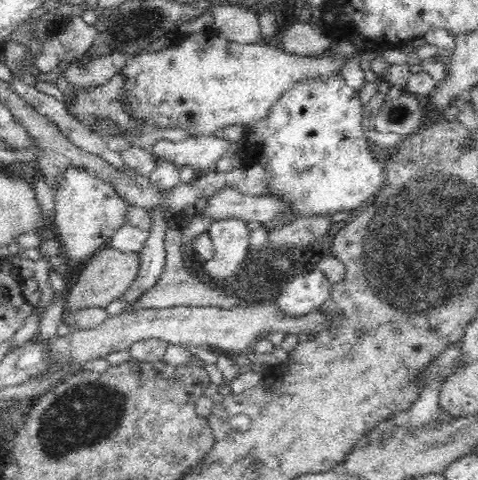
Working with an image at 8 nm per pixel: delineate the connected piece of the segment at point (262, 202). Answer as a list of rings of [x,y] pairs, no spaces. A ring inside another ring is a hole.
[[[224,187],[208,197],[206,206],[193,217],[205,215],[214,221],[219,220],[245,220],[257,225],[273,221],[275,218],[292,214],[290,205],[278,197],[265,193],[252,196],[241,193],[237,188]]]

